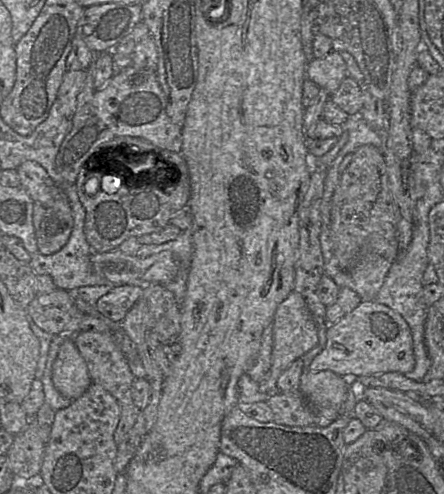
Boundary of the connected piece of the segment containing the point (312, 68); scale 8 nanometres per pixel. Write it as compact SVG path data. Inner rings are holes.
M335 51L323 58L313 58L307 64L307 77L330 95L339 88L347 76L346 63Z

